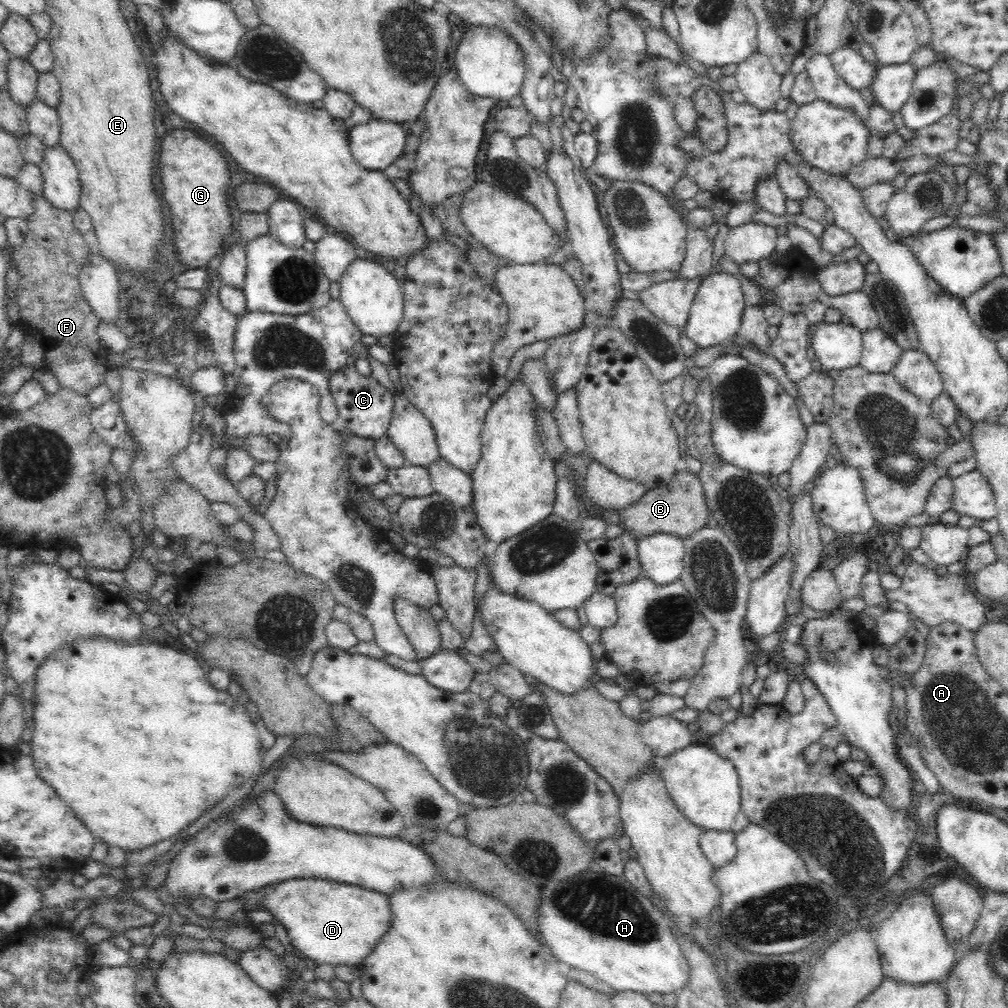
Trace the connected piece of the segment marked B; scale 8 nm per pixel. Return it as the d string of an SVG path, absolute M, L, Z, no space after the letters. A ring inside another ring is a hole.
M688 470L676 471L662 488L647 489L638 500L618 509L617 513L626 530L632 534L636 532L635 536L640 538L655 532L667 532L685 539L702 528L709 516L699 476Z

